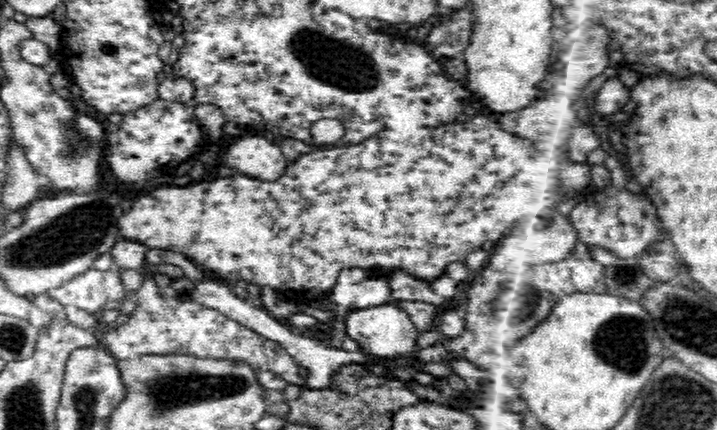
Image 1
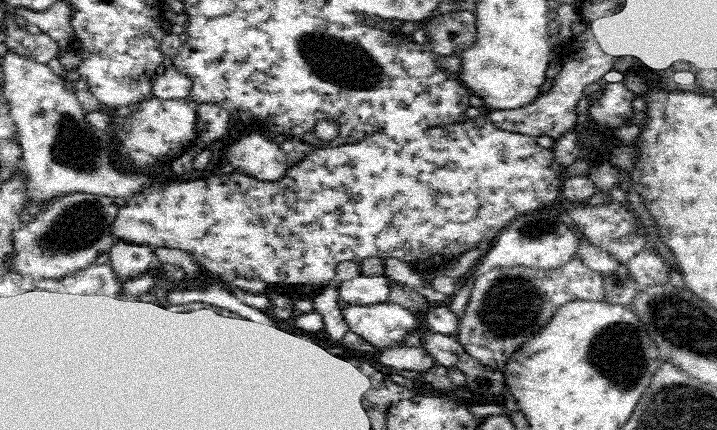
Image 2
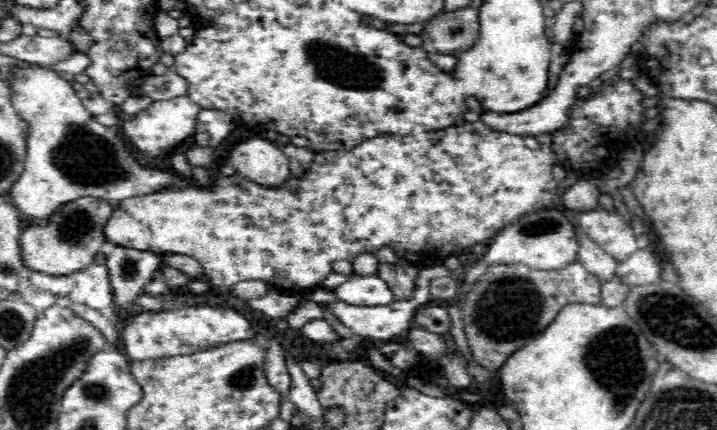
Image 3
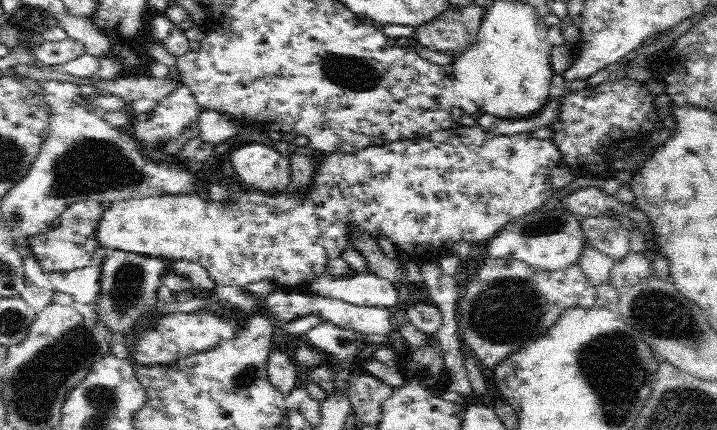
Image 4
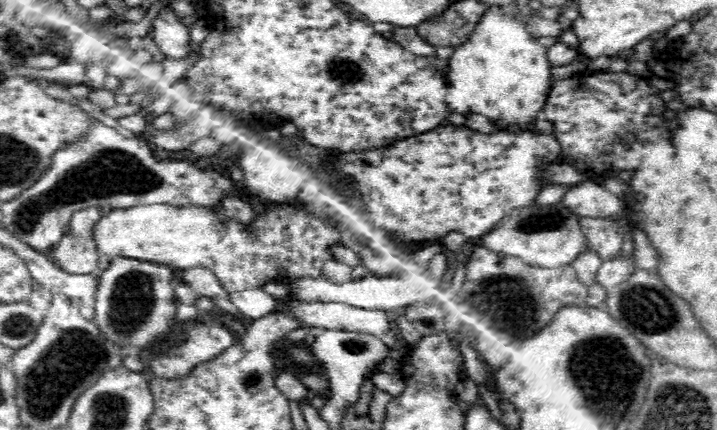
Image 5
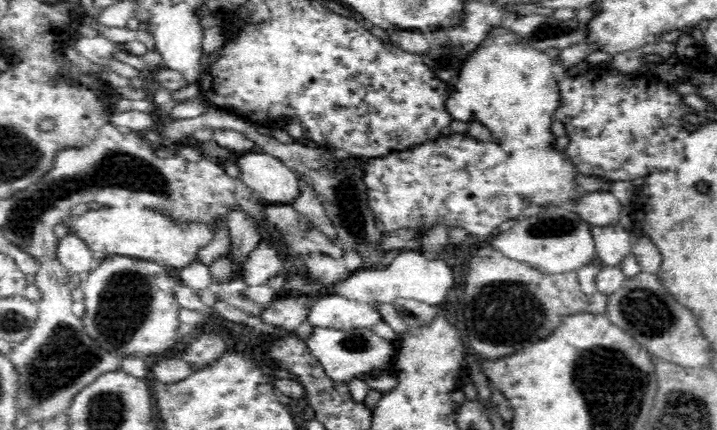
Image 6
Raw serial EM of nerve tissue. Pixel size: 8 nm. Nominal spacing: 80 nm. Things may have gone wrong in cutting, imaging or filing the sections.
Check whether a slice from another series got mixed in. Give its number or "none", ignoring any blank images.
none

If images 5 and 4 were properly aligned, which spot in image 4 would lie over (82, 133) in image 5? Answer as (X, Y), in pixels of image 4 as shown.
(76, 129)

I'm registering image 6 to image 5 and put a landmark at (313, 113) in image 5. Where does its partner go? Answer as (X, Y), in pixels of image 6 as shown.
(319, 117)

